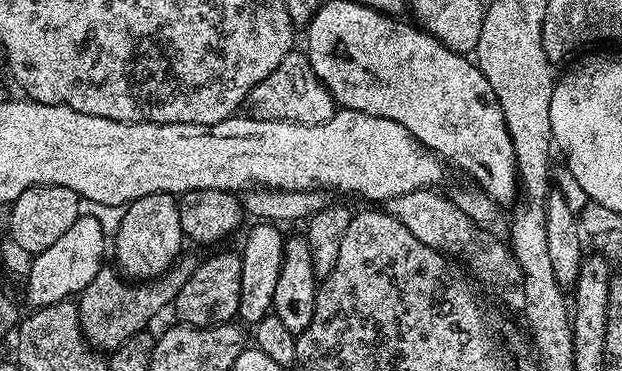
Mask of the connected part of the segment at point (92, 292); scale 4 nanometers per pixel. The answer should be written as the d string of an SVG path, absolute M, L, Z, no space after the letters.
M181 256L163 277L151 281L135 281L121 275L115 268L102 267L78 294L80 326L88 344L100 351L111 351L126 343L130 335L145 332L148 324L163 311L164 305L171 306L175 302L178 291L182 291L197 264L197 258Z

